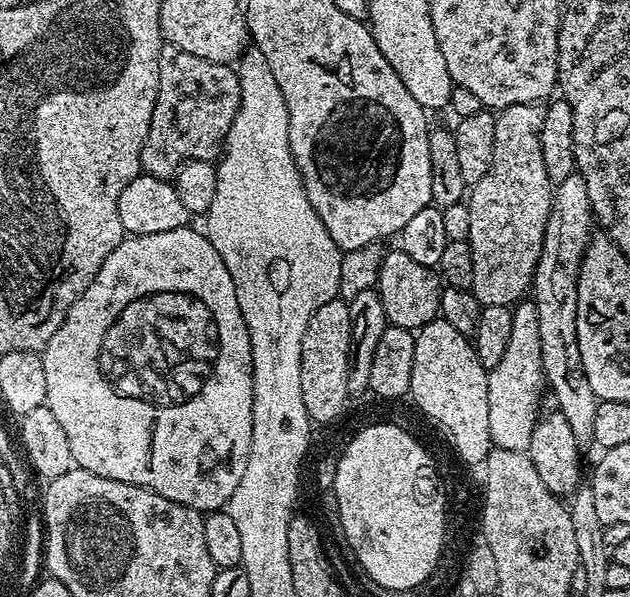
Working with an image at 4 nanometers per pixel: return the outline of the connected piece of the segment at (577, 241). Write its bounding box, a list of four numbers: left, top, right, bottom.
[531,171,600,449]

